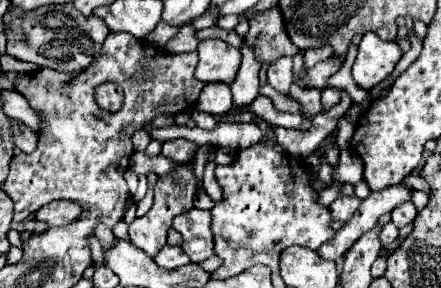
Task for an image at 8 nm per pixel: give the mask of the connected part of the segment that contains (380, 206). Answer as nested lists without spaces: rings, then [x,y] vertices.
[[[405,182],[393,184],[379,192],[371,192],[365,200],[361,200],[353,218],[333,238],[329,238],[325,244],[321,244],[321,248],[317,248],[317,254],[323,256],[325,260],[333,260],[333,262],[343,258],[345,252],[365,232],[369,232],[383,214],[391,212],[393,208],[397,208],[399,204],[403,204],[407,200],[411,200],[411,188]]]

